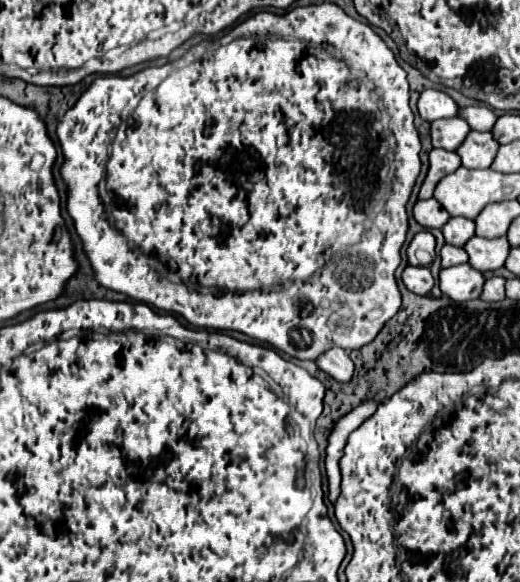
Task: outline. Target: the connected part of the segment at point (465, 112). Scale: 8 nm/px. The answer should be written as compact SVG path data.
M467 106L459 110L459 116L463 116L473 130L491 130L499 118L491 108L485 106Z

